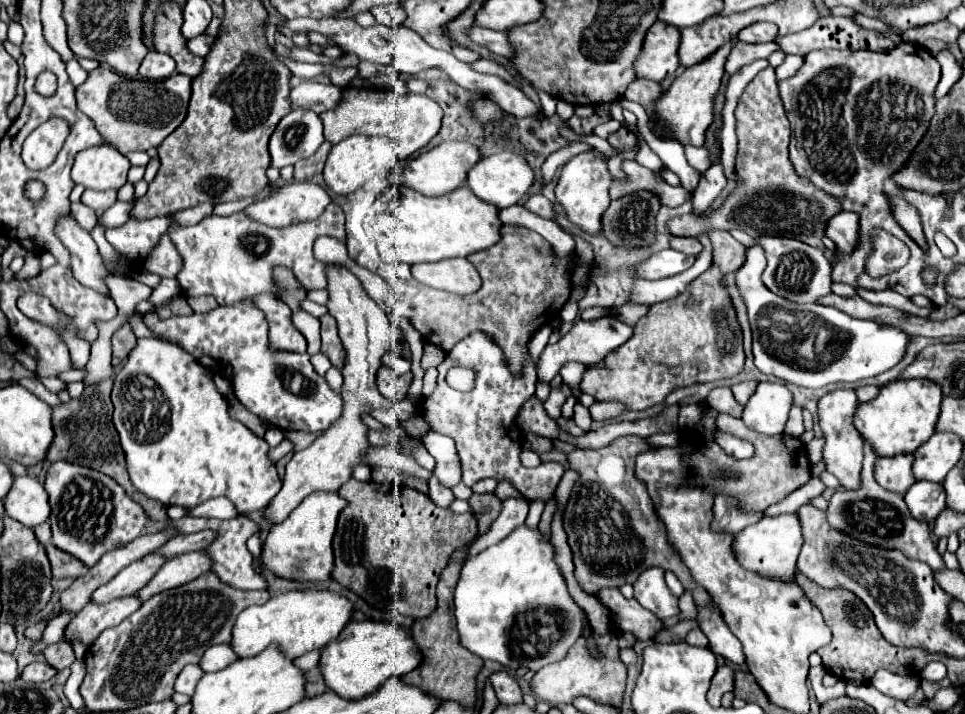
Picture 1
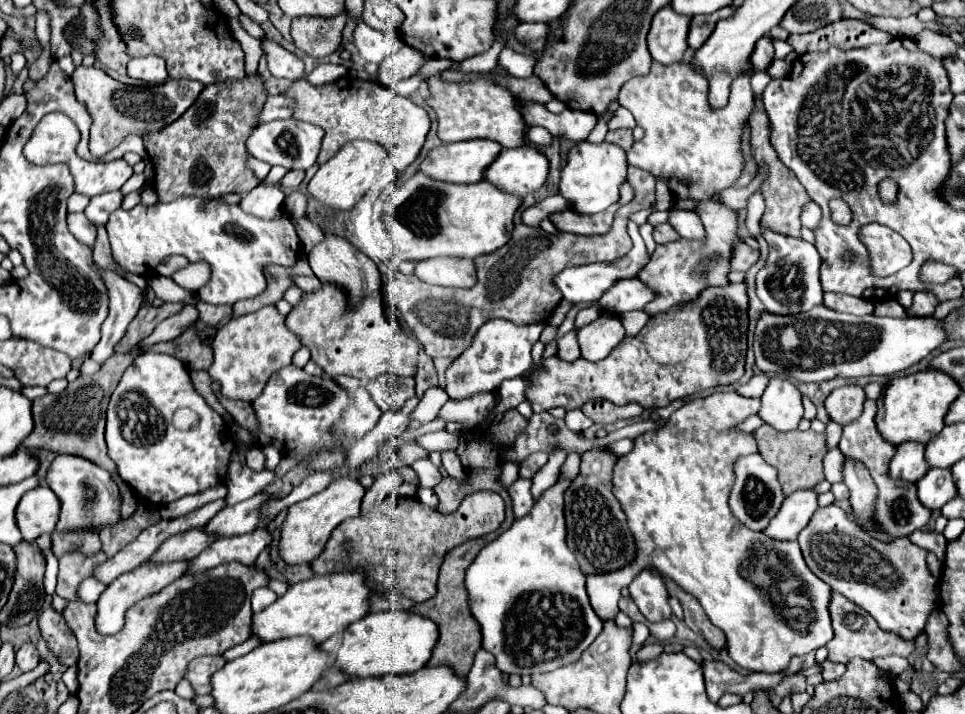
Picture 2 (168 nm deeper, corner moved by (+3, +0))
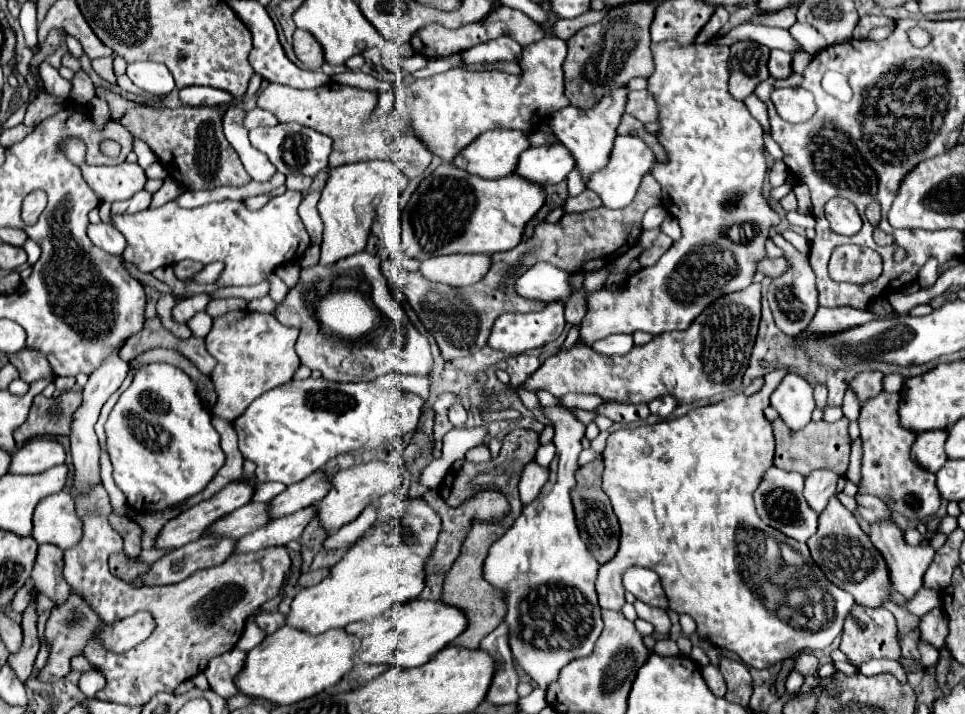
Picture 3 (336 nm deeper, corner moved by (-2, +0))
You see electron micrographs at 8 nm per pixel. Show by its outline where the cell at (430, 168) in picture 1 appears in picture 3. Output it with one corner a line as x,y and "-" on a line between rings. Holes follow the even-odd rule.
508,128
484,132
456,156
454,166
482,178
502,178
516,170
518,158
528,146
528,132

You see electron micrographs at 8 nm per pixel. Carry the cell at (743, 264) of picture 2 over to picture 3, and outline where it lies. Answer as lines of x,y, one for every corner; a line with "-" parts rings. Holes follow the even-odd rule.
764,258
764,260
758,264
758,272
764,272
764,274
770,276
772,280
774,280
776,276
782,276
782,274
784,274
784,268
788,268
784,258
776,258
776,260

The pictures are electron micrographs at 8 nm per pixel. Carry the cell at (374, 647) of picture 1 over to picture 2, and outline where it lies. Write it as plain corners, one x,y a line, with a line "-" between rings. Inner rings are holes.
387,610
367,614
343,632
335,664
351,678
379,678
387,674
409,674
427,666
431,648
437,642
437,626
431,620
403,612

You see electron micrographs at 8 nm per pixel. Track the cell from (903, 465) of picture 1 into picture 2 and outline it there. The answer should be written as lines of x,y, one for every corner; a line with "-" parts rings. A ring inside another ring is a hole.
899,444
897,452
889,464
889,476
895,480
905,480
905,482
917,482
927,470
927,462
923,458
925,444

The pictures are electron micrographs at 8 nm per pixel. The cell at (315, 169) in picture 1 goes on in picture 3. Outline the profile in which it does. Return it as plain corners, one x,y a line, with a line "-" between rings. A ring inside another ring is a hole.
290,174
286,180
286,188
288,190
298,190
298,192
306,192
312,184
312,178
302,176
302,174

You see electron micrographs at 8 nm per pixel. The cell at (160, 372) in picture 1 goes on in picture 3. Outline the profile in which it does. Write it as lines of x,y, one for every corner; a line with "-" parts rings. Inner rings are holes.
154,362
146,364
132,380
130,388
120,396
118,404
110,412
106,430
106,448
114,466
114,480
118,488
126,494
128,506
136,512
166,510
182,500
202,492
214,474
224,466
224,452
220,448
220,436
212,426
212,416
202,404
196,384
184,376
176,366

